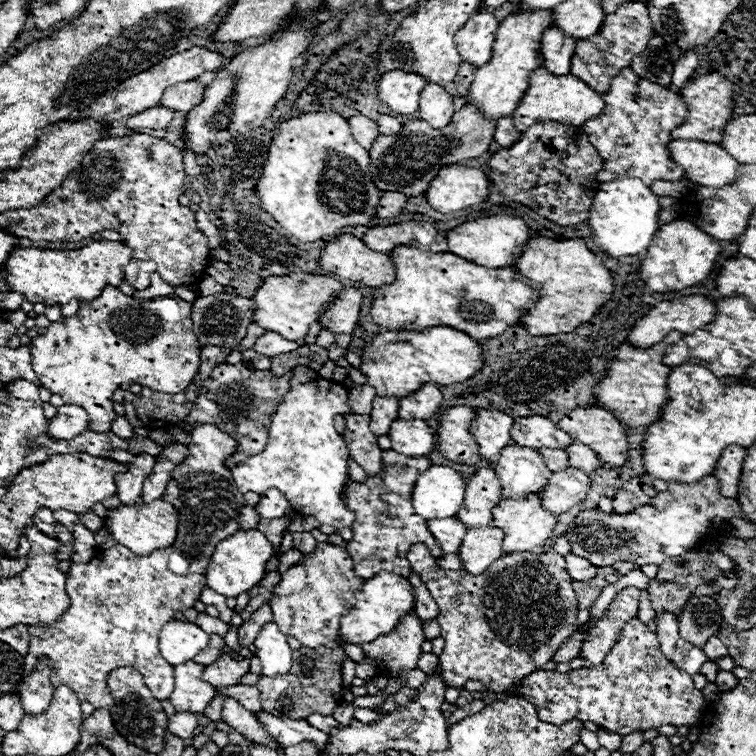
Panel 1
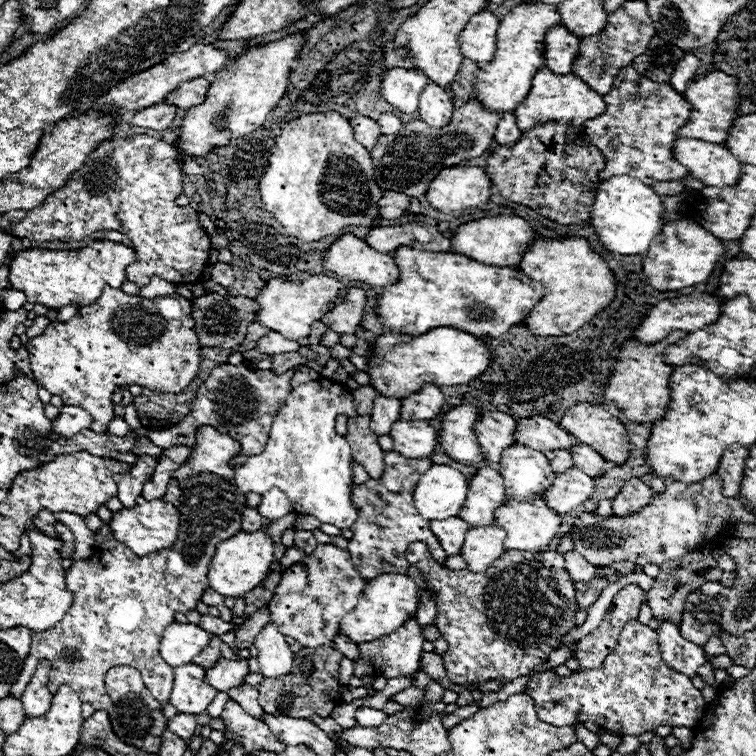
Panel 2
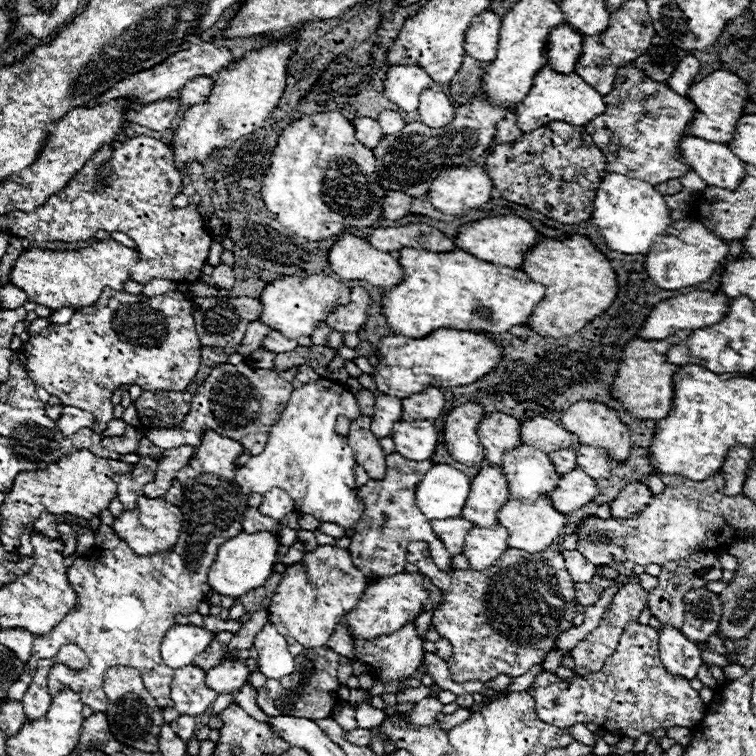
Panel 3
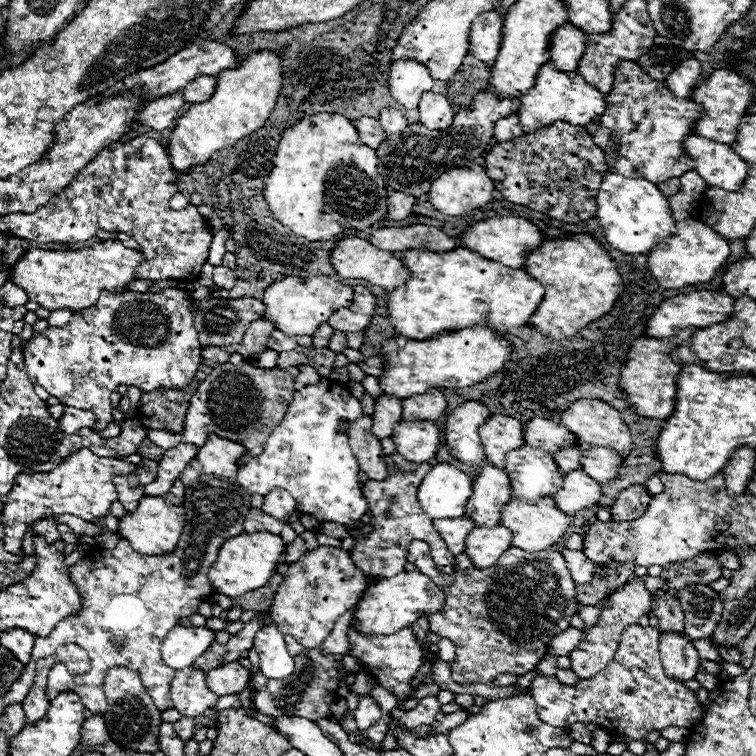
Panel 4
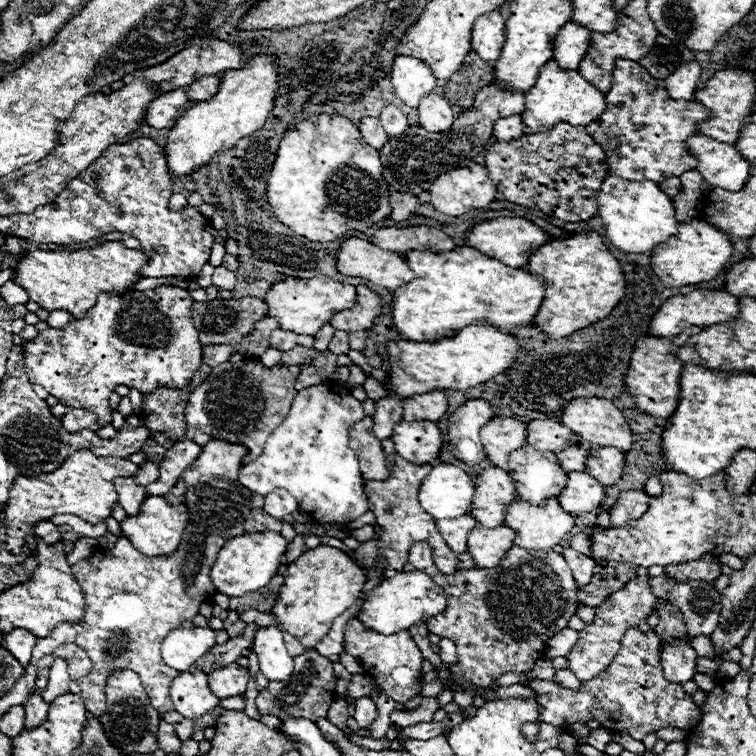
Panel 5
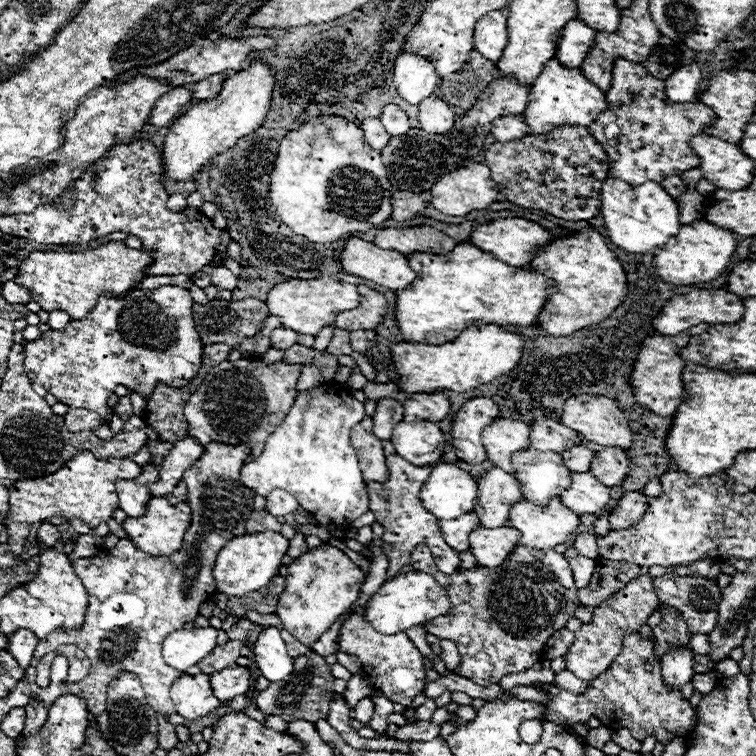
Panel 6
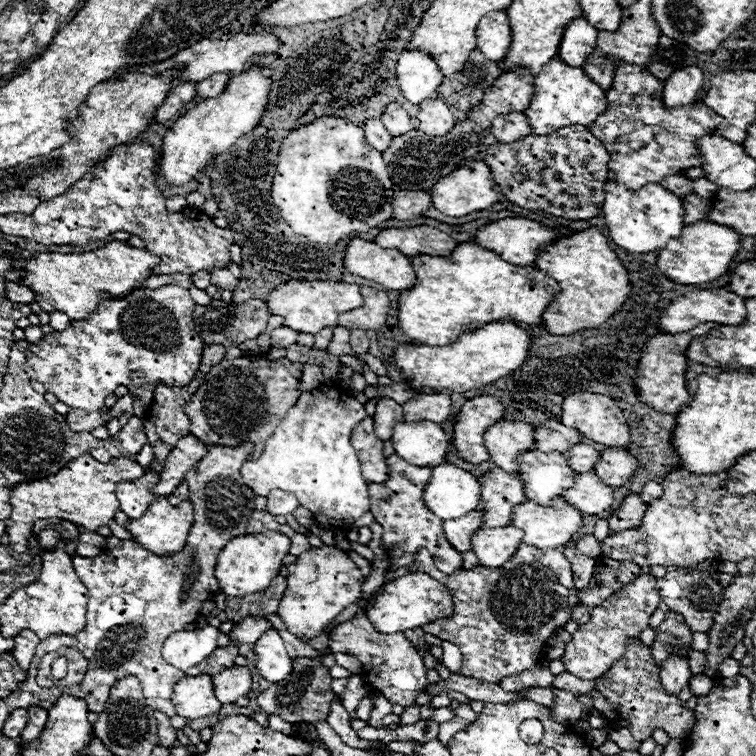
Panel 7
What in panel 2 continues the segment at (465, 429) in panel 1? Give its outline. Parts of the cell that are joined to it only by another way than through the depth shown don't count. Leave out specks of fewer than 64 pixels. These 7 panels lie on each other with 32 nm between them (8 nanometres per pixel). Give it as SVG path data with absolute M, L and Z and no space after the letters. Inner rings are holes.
M464 404L452 408L444 414L442 430L440 430L440 444L444 452L466 466L474 466L484 460L478 438L474 434L474 424L480 418L480 408L472 404Z

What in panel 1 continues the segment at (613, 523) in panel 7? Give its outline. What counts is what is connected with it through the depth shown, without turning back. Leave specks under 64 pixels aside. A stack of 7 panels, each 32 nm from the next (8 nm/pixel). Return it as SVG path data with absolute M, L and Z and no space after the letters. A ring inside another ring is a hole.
M632 478L622 484L618 494L614 496L614 512L616 514L628 514L636 508L650 502L650 498L656 496L656 490L644 480L644 478Z

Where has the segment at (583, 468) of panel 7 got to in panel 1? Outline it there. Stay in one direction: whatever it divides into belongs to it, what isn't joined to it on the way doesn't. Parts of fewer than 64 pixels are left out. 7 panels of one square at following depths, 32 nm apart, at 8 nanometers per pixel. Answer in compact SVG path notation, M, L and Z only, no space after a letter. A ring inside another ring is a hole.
M542 450L540 452L546 460L546 466L552 470L552 472L562 472L564 468L570 466L570 460L566 456L566 452L550 452L550 450Z

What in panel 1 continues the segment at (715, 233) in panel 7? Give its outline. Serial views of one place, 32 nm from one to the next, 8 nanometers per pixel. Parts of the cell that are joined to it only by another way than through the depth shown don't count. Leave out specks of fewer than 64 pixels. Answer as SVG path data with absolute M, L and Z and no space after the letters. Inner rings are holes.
M674 220L664 224L662 232L654 236L654 244L650 244L642 260L640 276L652 292L678 292L706 280L720 254L722 246L710 234L702 232L698 226L686 220Z

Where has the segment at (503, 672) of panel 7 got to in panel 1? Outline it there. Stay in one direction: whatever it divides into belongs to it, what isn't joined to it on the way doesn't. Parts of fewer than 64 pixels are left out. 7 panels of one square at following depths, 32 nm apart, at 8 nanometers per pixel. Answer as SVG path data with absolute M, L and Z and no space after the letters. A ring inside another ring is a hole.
M412 544L408 550L408 562L420 574L422 582L434 596L438 604L438 624L442 630L442 638L446 647L440 660L444 670L444 680L448 686L462 688L468 680L478 680L484 686L490 686L494 692L502 692L512 684L516 678L524 678L534 672L538 666L546 664L552 654L566 642L566 638L578 628L576 612L578 602L572 590L572 578L566 572L564 556L558 552L510 552L498 558L484 574L472 576L466 570L446 572L442 570L436 560L430 556L424 544Z

